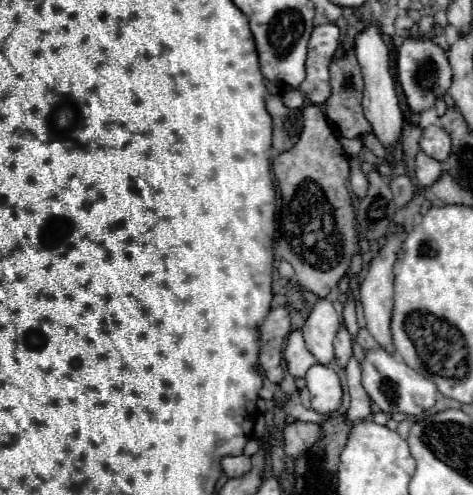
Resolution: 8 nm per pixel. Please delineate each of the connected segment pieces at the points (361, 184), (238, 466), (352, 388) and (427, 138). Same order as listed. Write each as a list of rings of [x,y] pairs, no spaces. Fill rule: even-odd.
[[[350,159],[350,187],[354,191],[354,195],[358,199],[364,199],[366,197],[366,189],[368,189],[368,181],[366,181],[366,175],[364,171],[360,169],[360,159]]]
[[[246,455],[222,459],[222,471],[226,473],[226,477],[242,477],[244,473],[250,471],[250,467],[252,467],[252,463],[250,463],[250,457],[246,457]]]
[[[352,357],[346,365],[346,377],[348,377],[348,391],[350,391],[350,407],[346,411],[346,421],[356,423],[366,417],[370,417],[372,407],[370,407],[370,397],[366,395],[362,383],[360,383],[360,365],[356,357]]]
[[[430,125],[422,131],[420,137],[420,149],[436,159],[436,161],[444,161],[450,155],[450,137],[446,135],[446,131],[440,125]]]

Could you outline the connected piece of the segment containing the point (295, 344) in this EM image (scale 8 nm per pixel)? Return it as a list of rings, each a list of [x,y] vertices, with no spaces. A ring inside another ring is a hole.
[[[292,331],[288,335],[288,345],[286,345],[286,351],[284,351],[284,359],[286,359],[288,373],[294,379],[304,377],[306,371],[316,363],[316,359],[310,355],[310,351],[306,351],[306,345],[304,345],[304,339],[302,339],[300,331]]]

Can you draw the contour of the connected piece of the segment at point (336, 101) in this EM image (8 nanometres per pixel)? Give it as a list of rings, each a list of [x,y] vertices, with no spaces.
[[[348,51],[342,59],[330,63],[332,97],[326,101],[326,115],[338,125],[340,133],[348,139],[370,133],[360,99],[362,99],[362,75],[354,51]]]

